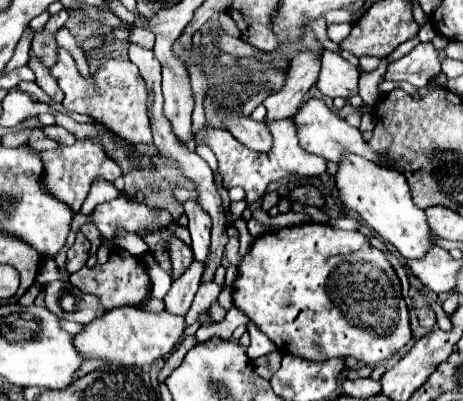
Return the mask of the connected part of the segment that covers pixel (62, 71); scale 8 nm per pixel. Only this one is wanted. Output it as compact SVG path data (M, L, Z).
M60 49L58 63L50 71L66 95L62 101L66 109L78 111L84 115L92 115L94 119L102 121L110 131L132 141L134 145L152 143L150 121L146 115L146 85L140 79L140 73L136 71L134 63L122 61L122 59L110 59L98 69L98 73L92 79L84 79L78 73L70 53L66 49Z

